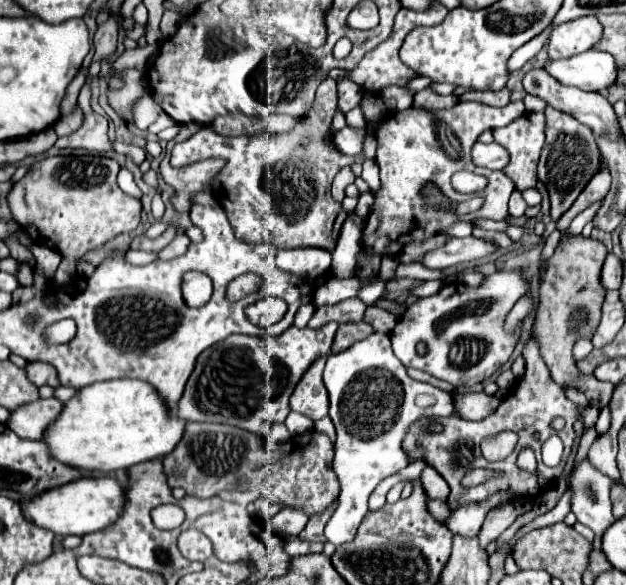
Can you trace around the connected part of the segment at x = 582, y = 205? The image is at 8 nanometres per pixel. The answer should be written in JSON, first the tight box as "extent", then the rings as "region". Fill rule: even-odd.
{"extent":[556,161,610,233],"region":[[[602,161],[602,171],[598,171],[598,175],[594,175],[594,179],[586,185],[586,189],[580,193],[580,197],[574,201],[574,205],[558,219],[556,223],[556,229],[560,233],[564,233],[568,229],[568,225],[572,223],[572,219],[582,213],[586,207],[590,207],[592,203],[596,203],[598,199],[604,199],[606,193],[610,189],[610,173],[608,173],[608,167],[606,163]]]}

